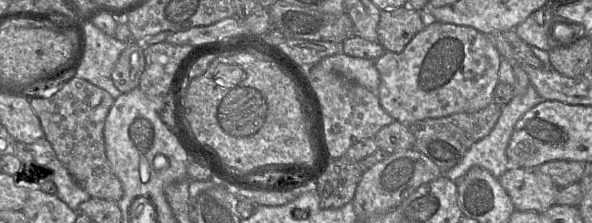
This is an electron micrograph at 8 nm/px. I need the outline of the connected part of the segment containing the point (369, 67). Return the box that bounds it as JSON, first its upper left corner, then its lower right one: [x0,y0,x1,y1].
[318,53,380,91]

